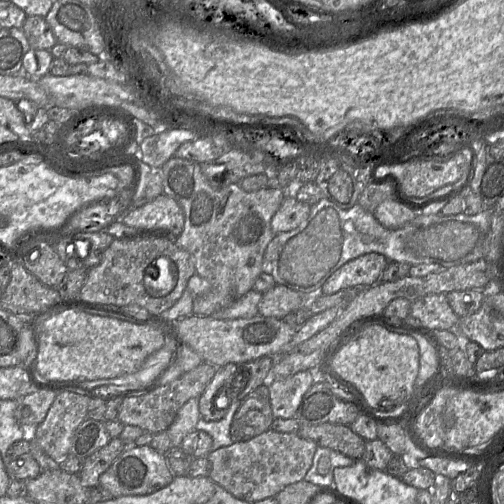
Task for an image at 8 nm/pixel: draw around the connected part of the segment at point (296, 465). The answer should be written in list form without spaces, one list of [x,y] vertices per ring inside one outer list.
[[[269,429],[250,440],[234,442],[229,446],[212,450],[207,456],[210,463],[209,478],[236,498],[248,503],[275,497],[289,484],[304,479],[312,465],[317,447],[314,441],[304,439],[297,433],[282,433]]]

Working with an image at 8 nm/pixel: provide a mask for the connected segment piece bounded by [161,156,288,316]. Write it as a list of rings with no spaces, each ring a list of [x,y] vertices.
[[[174,156],[162,165],[161,180],[163,193],[176,200],[184,212],[184,228],[174,239],[175,244],[193,255],[196,273],[211,284],[208,293],[194,296],[193,314],[216,315],[221,309],[253,289],[256,279],[263,273],[264,253],[275,235],[271,228],[271,221],[286,198],[288,190],[279,186],[270,186],[247,192],[239,184],[214,189],[203,175],[199,163]]]

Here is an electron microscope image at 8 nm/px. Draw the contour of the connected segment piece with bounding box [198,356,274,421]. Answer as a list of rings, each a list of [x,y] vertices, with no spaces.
[[[261,357],[244,364],[217,367],[215,375],[198,397],[201,418],[222,419],[232,402],[241,402],[251,391],[267,383],[274,357]]]

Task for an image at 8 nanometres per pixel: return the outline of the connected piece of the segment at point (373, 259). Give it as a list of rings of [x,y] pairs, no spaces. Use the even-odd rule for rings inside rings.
[[[378,253],[359,256],[336,270],[322,285],[321,293],[330,295],[349,287],[371,287],[380,280],[388,262]]]

